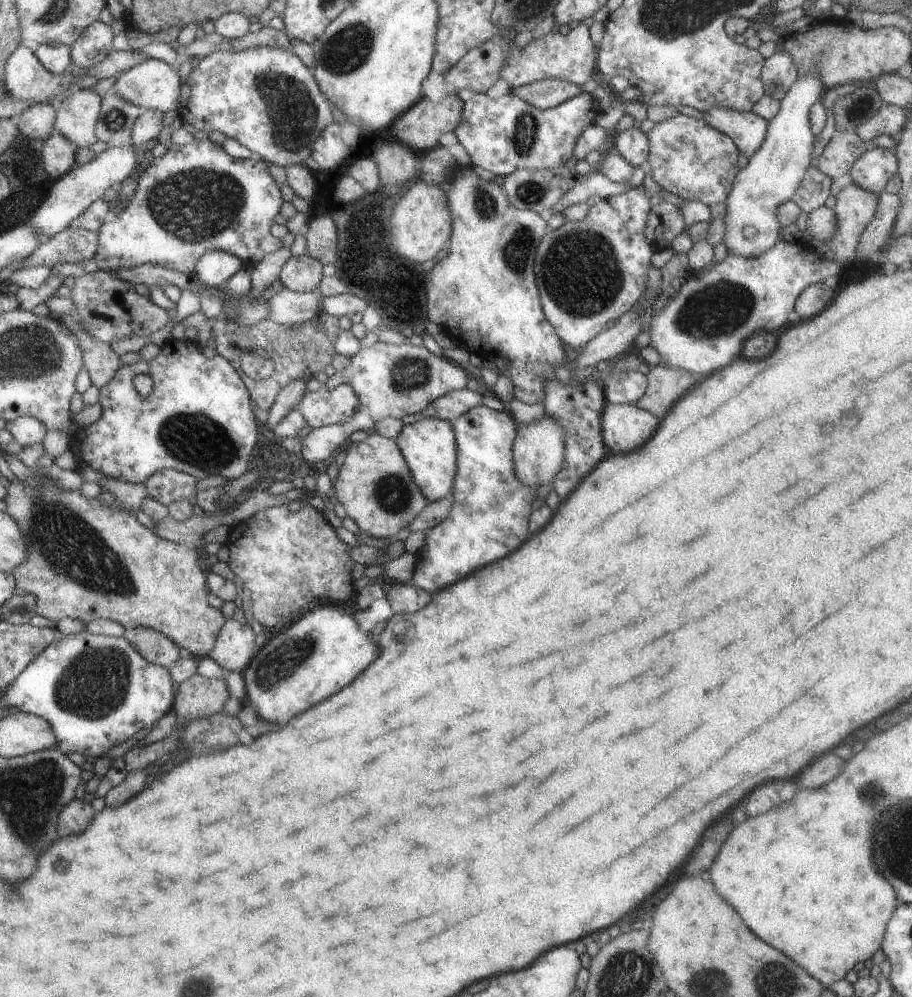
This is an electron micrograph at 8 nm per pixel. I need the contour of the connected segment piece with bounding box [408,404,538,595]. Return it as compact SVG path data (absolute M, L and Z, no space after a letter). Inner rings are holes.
M480 404L452 419L451 425L457 446L457 473L451 490L452 510L448 518L426 531L425 545L416 555L414 573L408 581L412 586L427 590L431 595L467 577L476 568L482 568L516 550L528 538L528 519L538 504L536 487L526 486L515 475L512 447L518 426L509 412L499 412Z

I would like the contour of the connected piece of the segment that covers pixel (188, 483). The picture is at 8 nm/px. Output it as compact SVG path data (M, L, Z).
M162 469L147 478L145 489L147 496L168 506L180 499L193 501L197 481L195 476L179 470Z

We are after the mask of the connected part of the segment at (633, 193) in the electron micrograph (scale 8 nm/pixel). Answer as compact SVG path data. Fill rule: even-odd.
M642 184L627 193L598 199L582 220L564 221L564 224L549 230L540 239L533 262L536 286L545 319L552 325L564 346L579 350L639 302L647 288L650 258L655 252L645 237L650 209L650 198L644 193Z

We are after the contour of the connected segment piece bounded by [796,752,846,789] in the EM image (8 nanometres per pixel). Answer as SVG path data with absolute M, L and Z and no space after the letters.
M832 752L822 754L816 762L812 762L808 768L804 768L796 780L800 789L817 789L830 782L840 774L846 760L834 756Z

